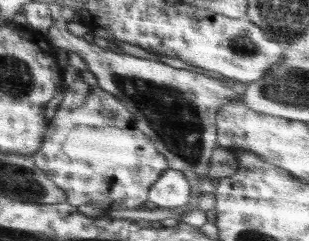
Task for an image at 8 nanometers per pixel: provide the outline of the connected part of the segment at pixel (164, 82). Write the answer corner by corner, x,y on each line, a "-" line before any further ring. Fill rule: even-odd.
55,18
45,36
53,49
71,50
84,59
88,70
96,77
97,85
121,100
123,106
134,114
138,130
142,130
154,142
156,150
166,158
170,168
192,170
200,180
208,178
210,158
217,142
214,122
216,112
226,100
238,100
240,94
202,73
194,74
187,69
176,70
161,61
139,58
122,50
102,49
96,44
89,44
82,37
73,36
58,18

